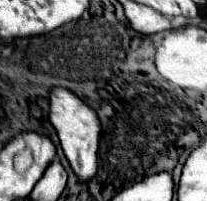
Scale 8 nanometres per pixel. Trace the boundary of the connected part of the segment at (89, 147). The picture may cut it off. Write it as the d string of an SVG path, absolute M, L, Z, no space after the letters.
M52 88L50 90L50 124L54 126L60 146L64 150L64 156L68 158L74 174L80 180L90 180L96 174L96 152L98 152L98 142L100 142L100 118L98 114L82 100L78 98L72 90L68 88Z

